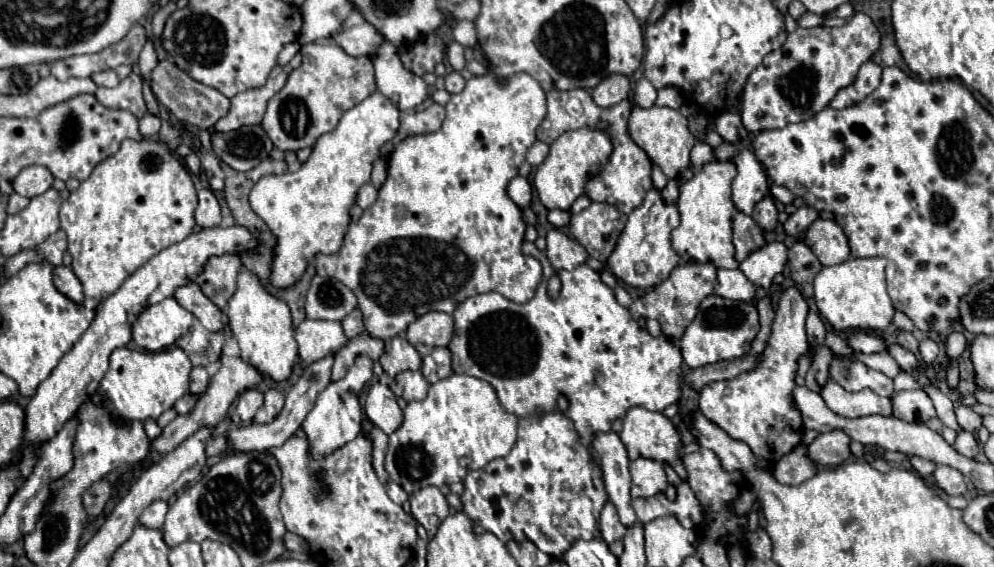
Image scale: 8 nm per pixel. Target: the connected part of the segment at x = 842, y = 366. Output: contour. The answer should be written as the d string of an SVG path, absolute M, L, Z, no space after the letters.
M833 360L831 362L831 378L835 378L835 382L839 382L845 390L851 392L859 392L863 388L871 388L881 396L893 396L893 380L887 378L885 374L867 368L863 362L853 362L853 360Z

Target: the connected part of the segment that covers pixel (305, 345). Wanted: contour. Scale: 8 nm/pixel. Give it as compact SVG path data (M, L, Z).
M305 318L295 328L295 340L299 344L299 356L309 366L329 354L335 354L349 338L345 336L341 322L319 322Z

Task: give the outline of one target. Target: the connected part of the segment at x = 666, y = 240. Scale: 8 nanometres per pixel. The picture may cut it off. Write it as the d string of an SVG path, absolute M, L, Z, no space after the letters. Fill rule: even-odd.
M651 188L645 196L643 206L635 208L625 224L623 234L619 236L617 248L613 250L607 266L609 270L621 278L625 284L629 286L639 286L639 288L653 288L657 284L661 284L663 280L669 278L671 270L675 266L681 264L681 256L673 250L671 246L671 230L679 226L679 212L675 204L667 204L661 196L661 190ZM637 262L645 262L647 264L647 272L645 274L637 274L635 264Z

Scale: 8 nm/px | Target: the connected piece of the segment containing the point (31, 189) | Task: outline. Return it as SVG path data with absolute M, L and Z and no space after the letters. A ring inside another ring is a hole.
M27 166L13 180L13 188L19 196L39 196L53 184L53 174L45 166Z

